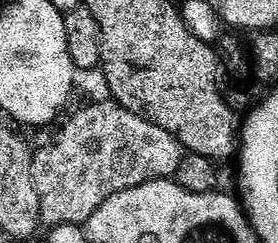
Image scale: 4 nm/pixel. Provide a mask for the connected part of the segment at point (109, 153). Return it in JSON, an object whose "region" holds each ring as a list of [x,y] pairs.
{"region":[[[114,100],[95,102],[79,110],[63,126],[52,146],[36,153],[31,160],[31,173],[35,180],[35,191],[39,201],[39,221],[44,227],[75,225],[82,227],[113,196],[122,190],[137,188],[159,178],[174,179],[183,169],[185,151],[178,138],[163,128],[157,128],[149,120],[129,112]]]}

